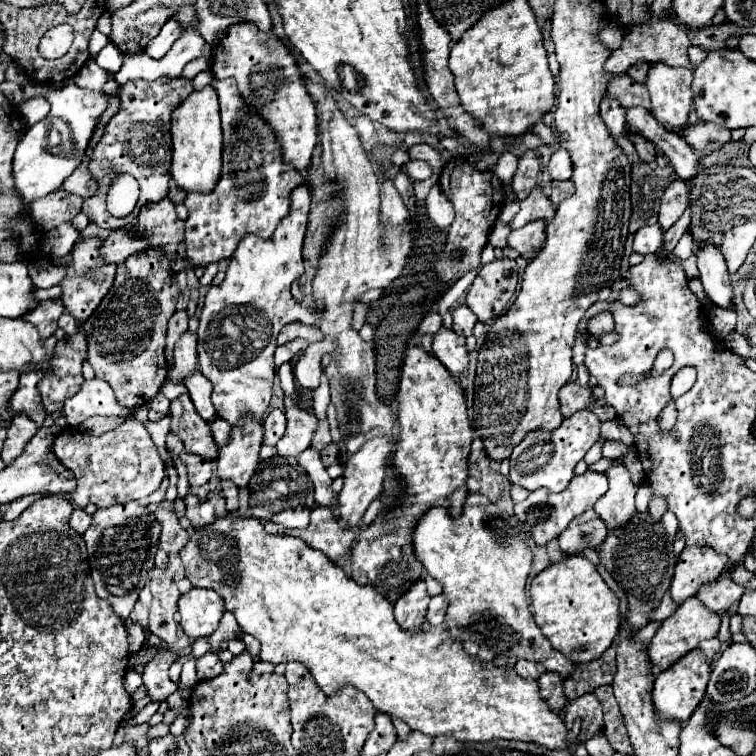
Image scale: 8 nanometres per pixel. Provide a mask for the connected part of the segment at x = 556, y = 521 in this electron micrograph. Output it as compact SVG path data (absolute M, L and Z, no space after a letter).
M588 469L582 475L574 475L570 485L564 491L560 491L560 493L550 493L546 489L532 491L524 501L514 505L514 515L524 523L524 529L530 533L534 543L542 547L548 541L556 539L574 517L582 515L586 509L592 509L594 503L598 501L598 497L602 497L606 491L608 491L606 475Z

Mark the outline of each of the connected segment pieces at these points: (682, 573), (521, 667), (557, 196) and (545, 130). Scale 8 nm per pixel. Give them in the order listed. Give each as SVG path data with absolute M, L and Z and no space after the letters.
M686 547L678 557L670 585L670 595L676 605L694 597L700 587L714 583L726 569L728 557L710 547Z
M518 659L518 663L514 665L514 669L516 669L516 673L518 673L520 677L534 677L534 679L538 679L538 677L546 671L540 663L526 661L526 659Z
M552 181L550 183L550 189L552 189L552 195L550 195L550 201L554 205L558 205L562 199L570 197L574 193L574 185L572 181Z
M536 123L536 125L532 127L532 133L536 133L548 147L556 149L556 143L554 143L554 131L552 131L550 127L546 127L544 123Z

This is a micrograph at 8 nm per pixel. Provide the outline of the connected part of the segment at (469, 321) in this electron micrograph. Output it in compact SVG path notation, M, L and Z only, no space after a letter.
M460 303L454 311L452 311L452 317L454 317L454 333L458 333L458 335L464 335L464 337L470 337L472 335L472 329L474 329L474 325L476 325L476 315L464 305L464 303Z

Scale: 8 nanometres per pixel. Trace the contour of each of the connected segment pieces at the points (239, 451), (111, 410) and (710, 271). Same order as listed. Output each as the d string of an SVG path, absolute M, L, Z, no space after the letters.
M244 417L238 425L232 427L232 441L220 447L216 459L216 473L220 481L232 481L238 489L248 487L256 467L258 451L262 445L262 423L250 417Z
M94 377L90 381L84 381L82 387L70 399L66 399L64 413L66 413L68 425L76 427L76 425L84 423L86 419L90 419L94 415L120 415L120 417L126 417L126 415L134 413L134 409L120 407L116 403L112 387Z
M706 243L698 245L694 255L704 291L708 293L712 303L718 307L732 307L734 291L730 285L730 275L726 271L726 261L722 259L722 251L718 251L718 247L714 247L712 243Z

